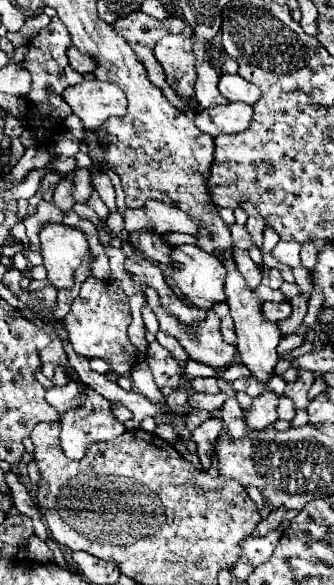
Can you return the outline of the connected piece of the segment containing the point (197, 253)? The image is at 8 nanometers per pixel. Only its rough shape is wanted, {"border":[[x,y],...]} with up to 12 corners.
{"border":[[173,245],[173,285],[199,309],[225,301],[225,267],[197,245]]}

